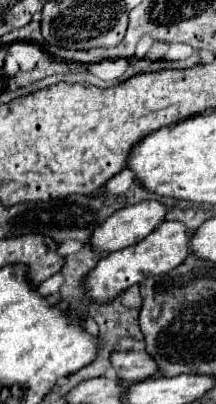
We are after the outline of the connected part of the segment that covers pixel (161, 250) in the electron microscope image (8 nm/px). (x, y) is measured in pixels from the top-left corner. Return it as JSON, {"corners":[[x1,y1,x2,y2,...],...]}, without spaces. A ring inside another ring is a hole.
{"corners":[[166,221,154,233,150,233,144,241,102,257,102,261,96,265,96,269,90,271,90,275,86,277,88,295,100,303,106,303,106,301,112,301,120,291,124,291,136,283,142,283,146,277,160,275,160,273,166,273,166,271,182,265,188,259,188,255,192,253,192,249,190,249,192,235,194,233,190,233,184,223]]}

